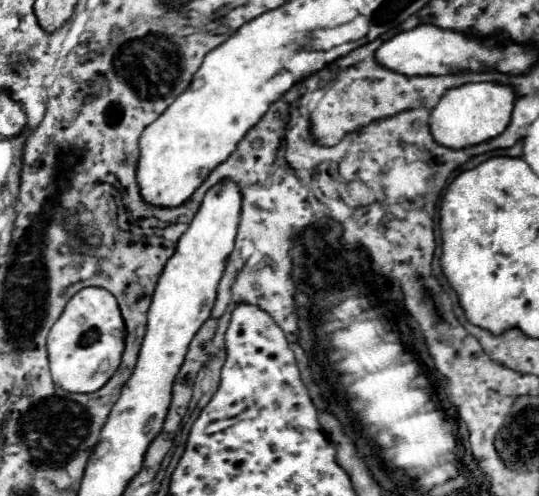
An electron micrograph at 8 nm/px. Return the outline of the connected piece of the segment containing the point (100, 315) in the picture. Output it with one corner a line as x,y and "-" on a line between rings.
85,287
71,297
65,311
51,327
47,351
53,383
69,393
93,393
117,371
125,349
125,323
117,299
99,287

